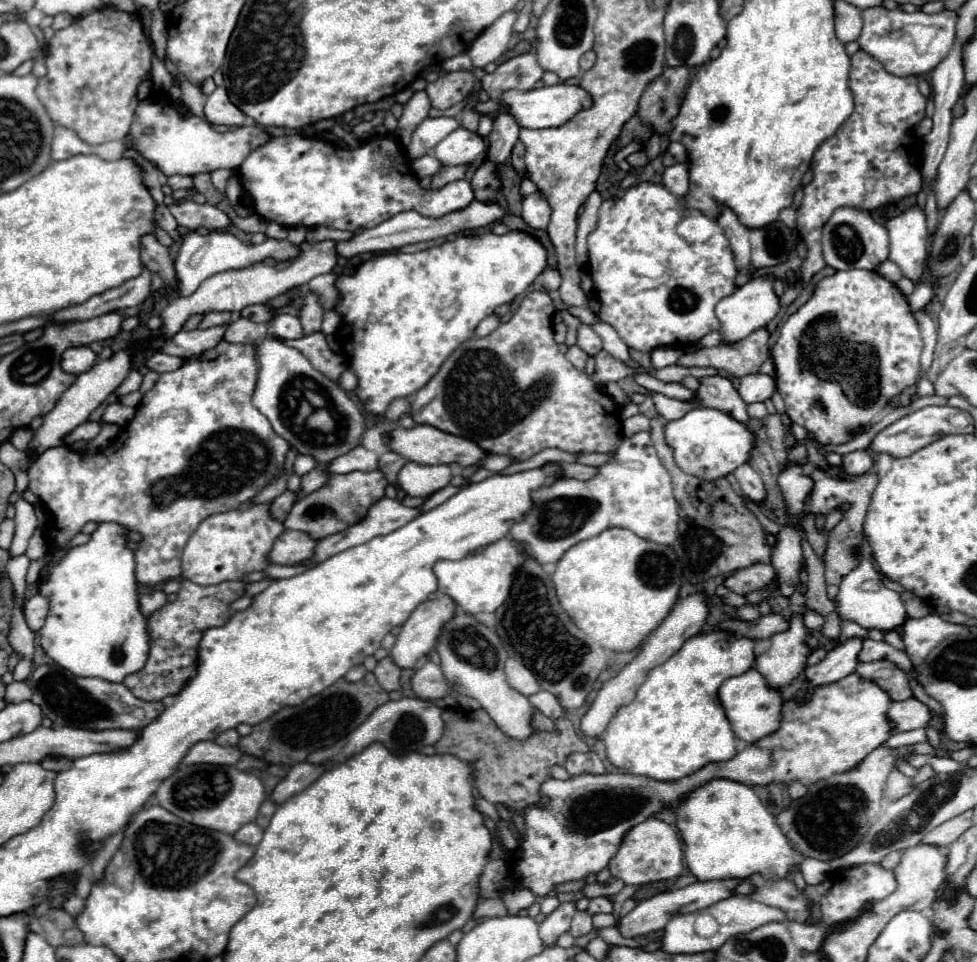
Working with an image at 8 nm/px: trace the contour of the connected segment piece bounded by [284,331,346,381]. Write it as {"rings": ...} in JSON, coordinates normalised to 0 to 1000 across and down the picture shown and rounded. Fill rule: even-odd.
{"rings":[[[328,344],[313,348],[309,352],[297,352],[291,357],[305,363],[328,388],[332,388],[340,396],[346,396],[350,386],[354,384],[354,373],[336,361],[334,350]]]}

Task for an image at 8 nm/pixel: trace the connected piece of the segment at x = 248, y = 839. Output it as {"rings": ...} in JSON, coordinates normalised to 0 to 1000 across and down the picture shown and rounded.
{"rings":[[[254,856],[254,858],[250,858],[250,860],[240,868],[240,872],[246,874],[246,876],[254,876],[254,878],[262,880],[262,878],[266,876],[268,868],[270,868],[270,862],[266,862],[262,856]]]}

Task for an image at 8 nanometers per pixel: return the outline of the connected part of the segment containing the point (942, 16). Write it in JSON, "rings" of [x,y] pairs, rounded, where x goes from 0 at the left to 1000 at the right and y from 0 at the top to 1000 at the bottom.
{"rings":[[[890,7],[882,11],[882,20],[884,28],[878,41],[880,51],[893,57],[895,61],[901,61],[901,65],[905,65],[905,72],[917,80],[944,78],[954,74],[970,57],[979,41],[976,28],[981,16],[970,9],[966,9],[964,14],[950,16],[946,11],[925,14],[911,11],[907,7]]]}

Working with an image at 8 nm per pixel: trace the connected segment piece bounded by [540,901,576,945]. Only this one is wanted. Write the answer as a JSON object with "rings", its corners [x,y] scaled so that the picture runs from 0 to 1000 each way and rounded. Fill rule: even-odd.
{"rings":[[[579,937],[553,959],[553,974],[557,976],[559,982],[565,982],[575,970],[583,966],[583,957],[588,949],[590,949],[590,941],[585,937]]]}

